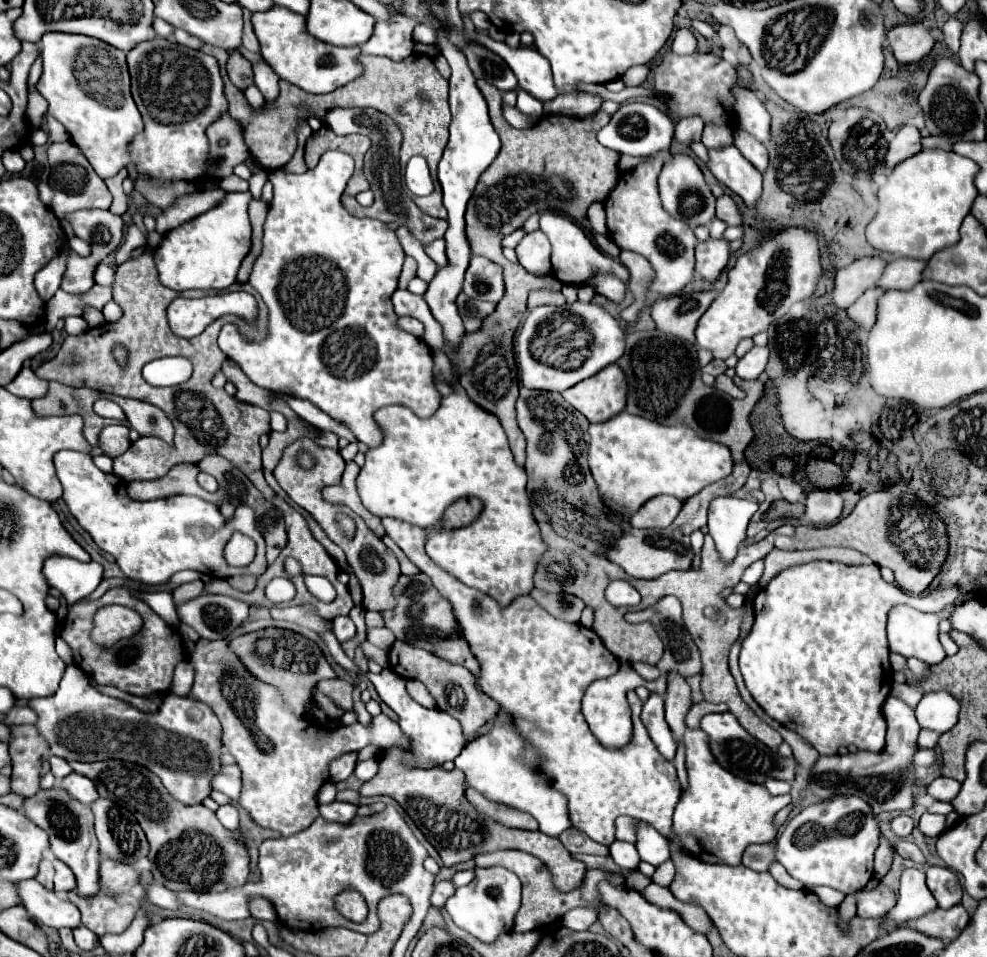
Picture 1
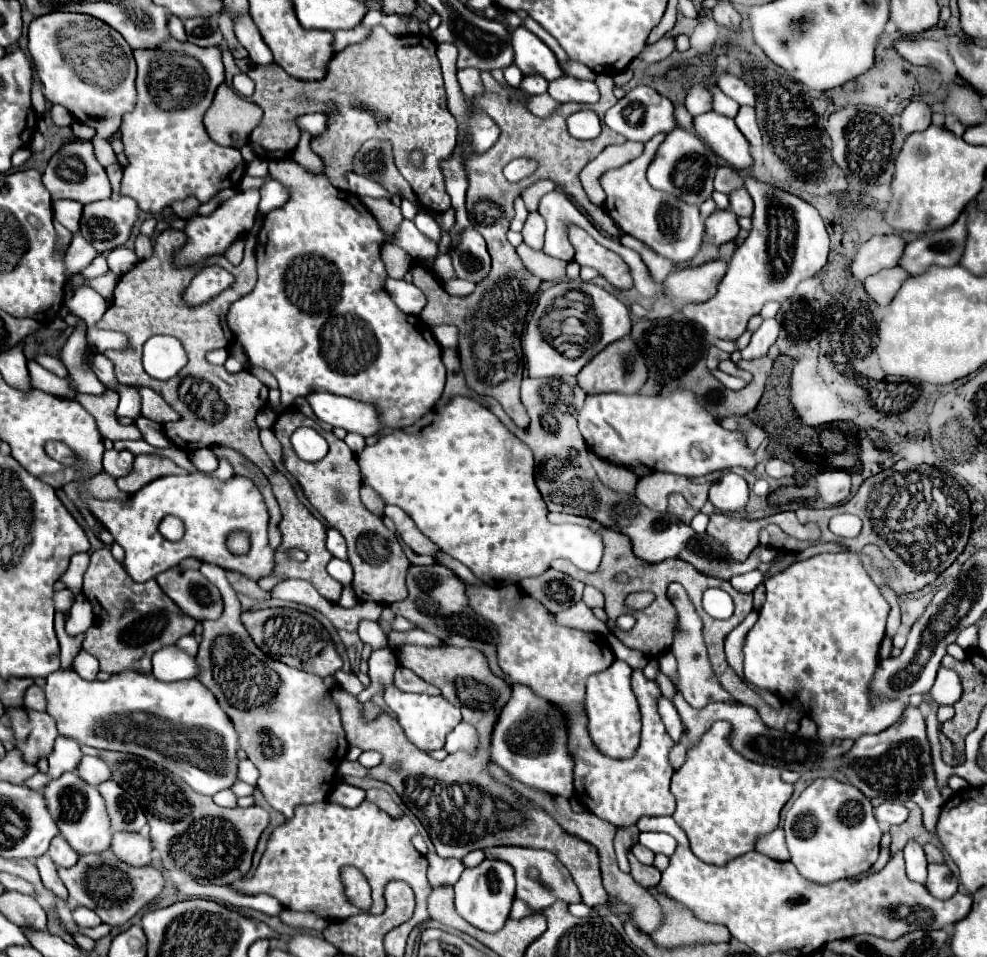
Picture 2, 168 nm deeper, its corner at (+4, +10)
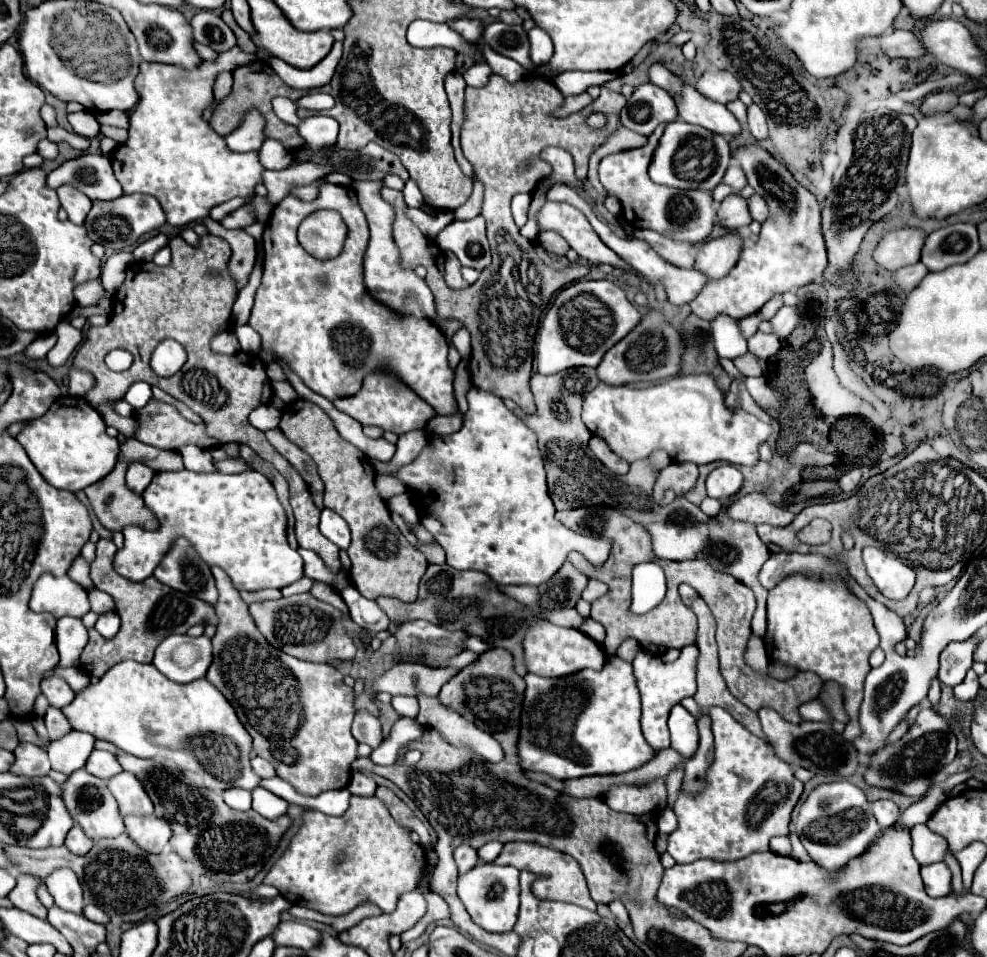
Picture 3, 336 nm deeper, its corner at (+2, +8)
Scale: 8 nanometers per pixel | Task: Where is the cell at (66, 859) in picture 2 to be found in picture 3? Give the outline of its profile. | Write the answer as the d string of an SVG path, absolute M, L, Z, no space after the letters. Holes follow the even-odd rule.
M75 825L67 837L65 837L65 847L73 853L73 855L85 855L91 849L93 841L89 837L85 837L85 833Z

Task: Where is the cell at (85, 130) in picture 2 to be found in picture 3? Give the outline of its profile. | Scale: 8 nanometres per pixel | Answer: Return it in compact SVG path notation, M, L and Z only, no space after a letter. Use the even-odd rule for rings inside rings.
M79 111L79 113L71 113L69 115L69 123L73 127L73 131L81 137L87 137L87 139L93 139L101 133L101 125L97 123L95 115L89 113L89 111Z

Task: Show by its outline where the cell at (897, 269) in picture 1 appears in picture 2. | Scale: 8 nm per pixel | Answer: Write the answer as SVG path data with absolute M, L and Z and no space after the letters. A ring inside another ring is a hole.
M961 215L953 225L925 233L921 239L907 243L899 267L911 275L921 275L929 267L953 267L959 263L965 251L967 239L967 215Z

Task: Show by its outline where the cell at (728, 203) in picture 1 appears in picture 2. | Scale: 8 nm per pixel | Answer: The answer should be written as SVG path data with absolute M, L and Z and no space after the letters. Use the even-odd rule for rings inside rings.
M737 189L733 193L729 193L729 199L731 199L731 211L737 213L739 217L751 217L753 215L753 199L751 195L743 189Z

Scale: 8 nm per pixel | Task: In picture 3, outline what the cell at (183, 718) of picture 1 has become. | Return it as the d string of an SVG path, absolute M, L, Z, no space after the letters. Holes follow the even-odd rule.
M121 661L97 683L89 683L61 709L75 731L87 731L141 759L171 759L205 777L207 789L241 787L253 791L261 781L255 777L249 753L251 735L239 723L231 703L205 679L179 685L161 675L153 665Z

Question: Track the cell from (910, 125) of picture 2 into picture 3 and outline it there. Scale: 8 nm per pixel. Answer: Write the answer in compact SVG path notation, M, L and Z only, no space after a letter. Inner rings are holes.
M939 91L925 97L925 101L919 107L919 115L935 115L951 111L957 105L957 95L951 91Z

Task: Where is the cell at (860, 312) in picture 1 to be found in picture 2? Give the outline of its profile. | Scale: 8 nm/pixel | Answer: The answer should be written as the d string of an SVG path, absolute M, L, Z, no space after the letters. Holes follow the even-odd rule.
M901 267L885 269L885 271L879 271L877 275L871 275L869 279L865 279L865 289L875 303L885 307L893 301L893 295L897 295L901 283L909 277L911 275Z

